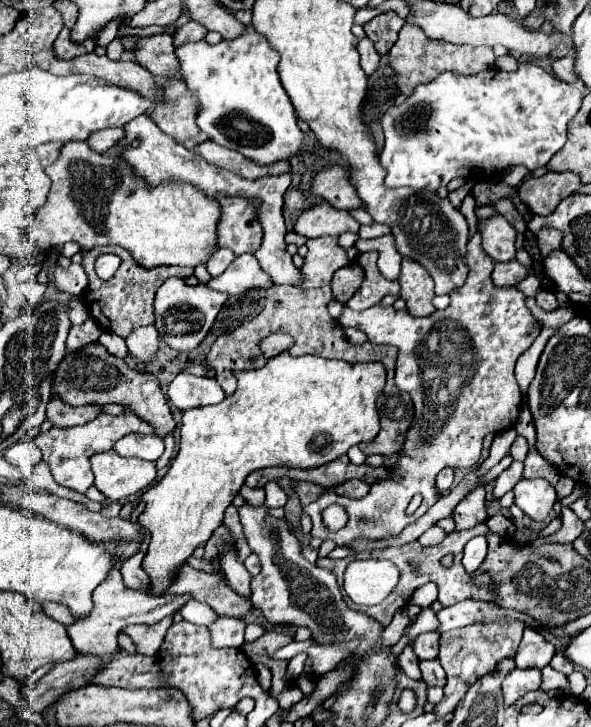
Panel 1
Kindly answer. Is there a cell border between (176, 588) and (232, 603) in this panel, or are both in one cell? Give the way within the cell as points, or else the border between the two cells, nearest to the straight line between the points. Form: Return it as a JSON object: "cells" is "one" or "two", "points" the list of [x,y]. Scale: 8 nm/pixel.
{"cells":"one","points":[[230,597]]}

